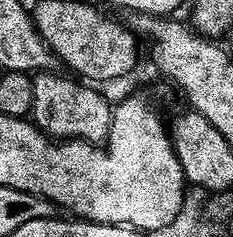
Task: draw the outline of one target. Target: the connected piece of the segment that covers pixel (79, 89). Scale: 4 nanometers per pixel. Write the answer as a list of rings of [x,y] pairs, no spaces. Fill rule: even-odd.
[[[40,72],[33,77],[34,104],[31,121],[56,140],[79,140],[100,144],[107,139],[112,123],[113,103],[99,94],[97,87],[75,77],[63,78],[60,72]]]

